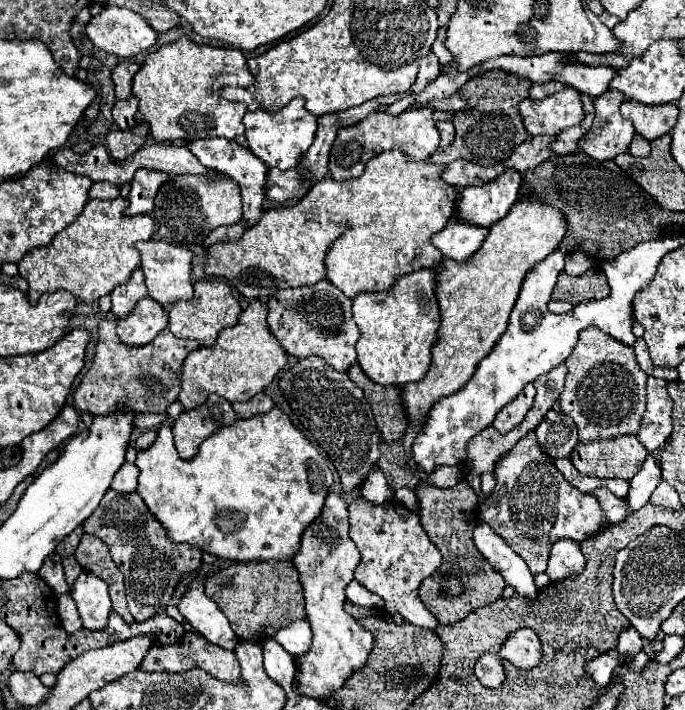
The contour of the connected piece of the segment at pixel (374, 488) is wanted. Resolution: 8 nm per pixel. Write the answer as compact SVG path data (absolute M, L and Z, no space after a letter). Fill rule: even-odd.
M377 467L375 473L369 473L369 477L365 479L365 485L359 487L359 493L363 497L367 497L367 501L371 501L371 503L377 505L377 503L385 503L389 497L393 497L395 489L387 483L385 475Z

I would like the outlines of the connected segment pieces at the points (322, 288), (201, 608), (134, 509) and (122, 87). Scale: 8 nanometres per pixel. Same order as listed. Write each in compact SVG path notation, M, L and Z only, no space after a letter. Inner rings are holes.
M319 281L317 285L279 289L265 305L269 309L269 329L289 355L297 359L317 355L337 371L347 371L355 363L359 327L351 315L351 299L347 299L333 283Z
M197 573L193 577L193 581L191 581L189 589L185 591L185 595L181 597L177 609L181 611L185 621L199 635L203 635L209 643L215 643L223 649L235 649L237 637L235 637L227 617L221 613L221 609L217 609L217 603L211 601L203 593L203 589L201 589L203 581L205 581L205 573Z
M109 489L101 499L101 505L83 523L83 529L109 545L111 557L125 577L129 613L135 617L135 621L145 621L159 613L167 605L167 599L171 599L181 575L195 571L201 565L201 549L171 541L137 493L121 495Z
M119 63L113 69L113 83L115 83L115 97L117 101L123 101L131 97L131 83L133 75L139 71L137 63Z

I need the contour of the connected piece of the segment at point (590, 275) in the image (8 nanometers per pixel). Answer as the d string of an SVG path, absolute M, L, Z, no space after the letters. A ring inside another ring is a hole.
M593 267L579 277L561 273L553 291L553 299L569 301L571 305L577 305L587 299L603 299L607 293L609 293L609 285L605 273L599 267Z

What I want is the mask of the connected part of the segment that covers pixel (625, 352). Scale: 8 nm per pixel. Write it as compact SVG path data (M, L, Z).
M587 327L579 333L573 353L565 359L565 367L567 379L559 403L561 411L577 425L579 443L637 433L647 405L647 373L637 365L635 353L629 345L609 337L597 327Z

